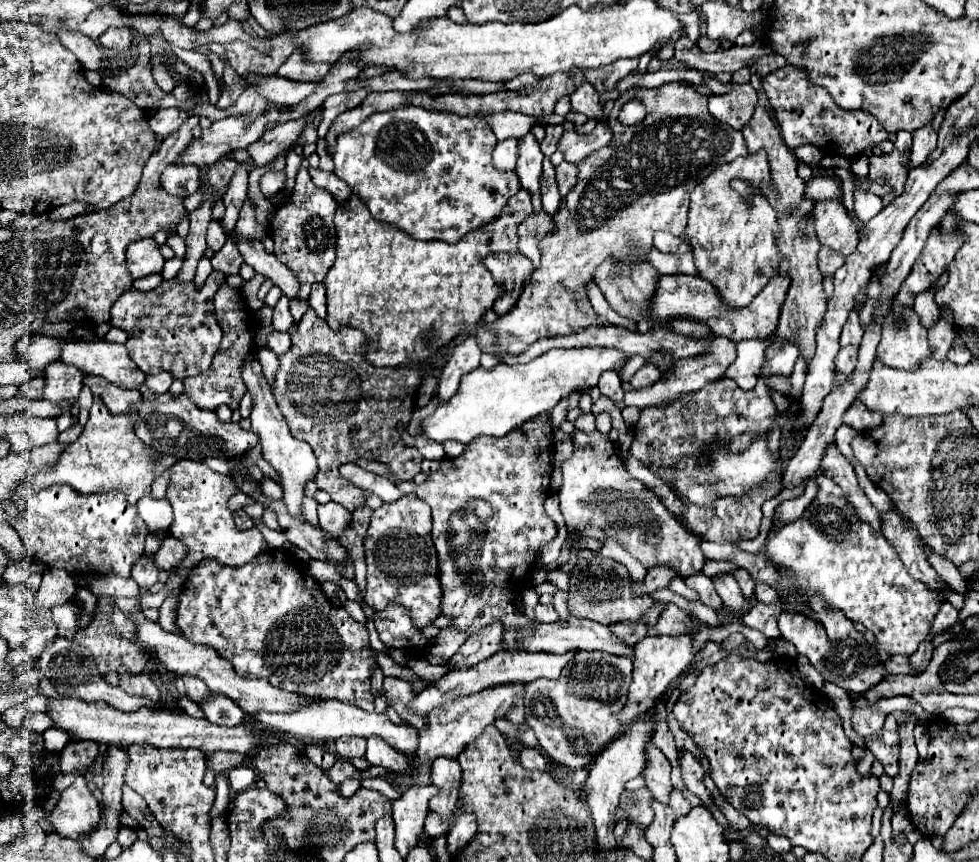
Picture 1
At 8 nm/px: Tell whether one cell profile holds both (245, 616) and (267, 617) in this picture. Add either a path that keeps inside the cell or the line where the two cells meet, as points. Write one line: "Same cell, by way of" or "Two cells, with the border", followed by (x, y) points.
Same cell, by way of (256, 619)

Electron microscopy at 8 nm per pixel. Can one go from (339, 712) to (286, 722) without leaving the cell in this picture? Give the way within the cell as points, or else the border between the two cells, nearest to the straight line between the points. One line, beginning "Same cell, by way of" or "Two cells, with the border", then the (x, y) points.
Same cell, by way of (312, 722)

